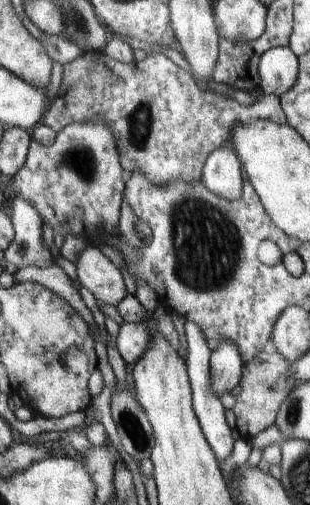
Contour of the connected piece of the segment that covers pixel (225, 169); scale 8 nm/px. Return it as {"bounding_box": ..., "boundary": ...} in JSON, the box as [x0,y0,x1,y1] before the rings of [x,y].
{"bounding_box":[201,144,243,201],"boundary":[[[230,144],[217,148],[209,154],[202,169],[201,184],[229,201],[237,201],[243,193],[241,162]]]}

